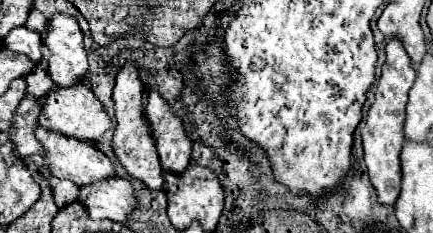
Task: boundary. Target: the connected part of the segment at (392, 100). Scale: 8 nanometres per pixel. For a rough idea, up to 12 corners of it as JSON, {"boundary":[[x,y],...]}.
{"boundary":[[387,43],[375,101],[361,129],[381,205],[401,191],[407,93],[415,69]]}

